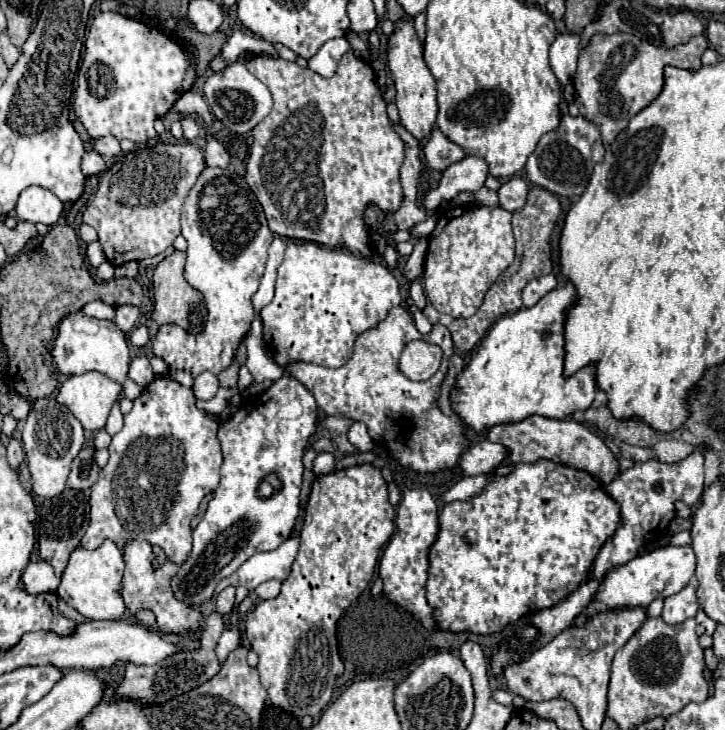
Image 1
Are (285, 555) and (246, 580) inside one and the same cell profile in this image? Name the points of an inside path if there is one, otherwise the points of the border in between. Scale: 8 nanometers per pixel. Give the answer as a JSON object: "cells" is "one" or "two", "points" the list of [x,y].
{"cells":"one","points":[[247,578]]}

